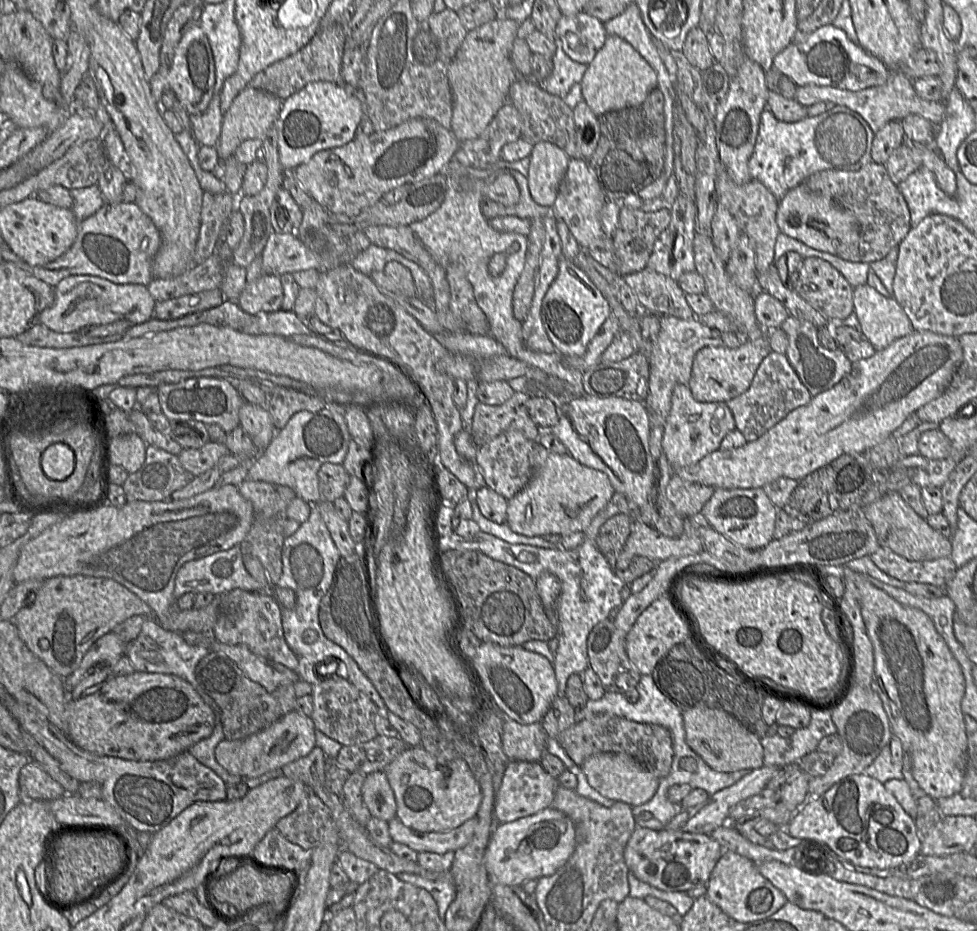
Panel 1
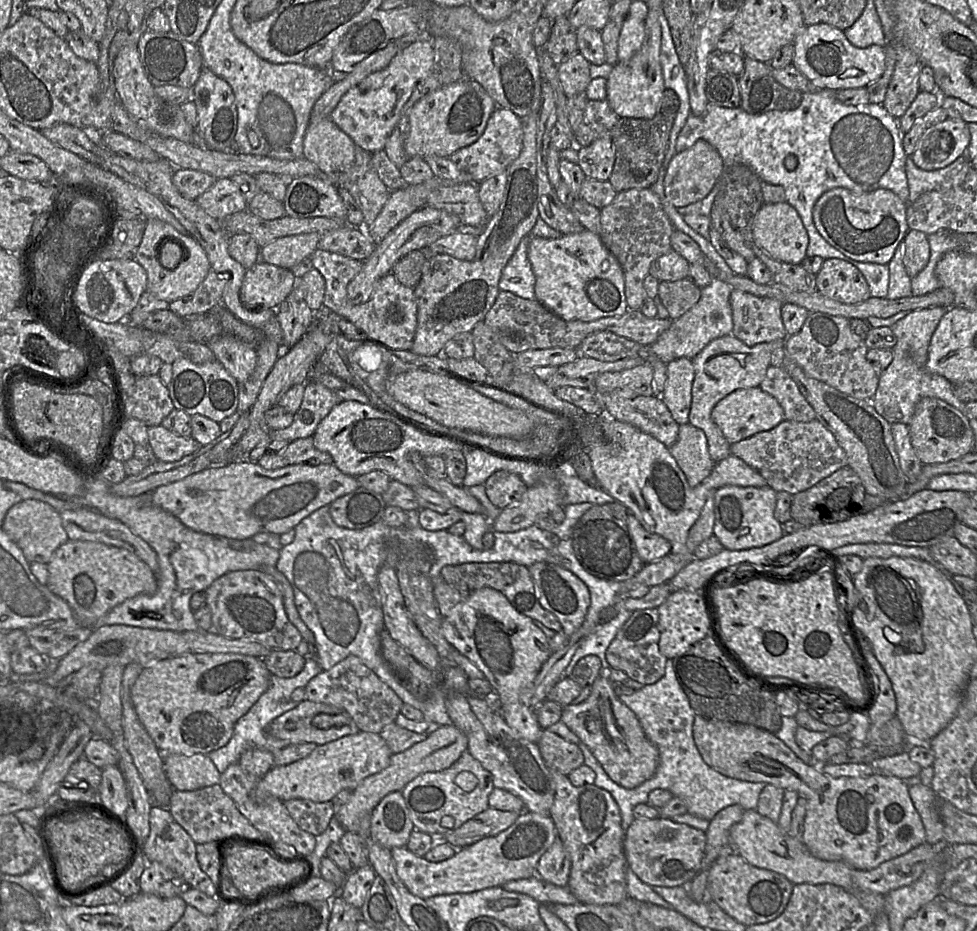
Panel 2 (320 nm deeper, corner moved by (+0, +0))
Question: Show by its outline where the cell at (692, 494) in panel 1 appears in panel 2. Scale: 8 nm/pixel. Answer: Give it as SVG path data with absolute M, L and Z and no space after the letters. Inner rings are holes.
M733 334L712 340L693 359L694 380L689 423L704 431L711 459L718 463L729 456L731 444L711 418L714 406L729 393L743 388L758 387L764 380L774 351L784 348L784 340L748 346Z

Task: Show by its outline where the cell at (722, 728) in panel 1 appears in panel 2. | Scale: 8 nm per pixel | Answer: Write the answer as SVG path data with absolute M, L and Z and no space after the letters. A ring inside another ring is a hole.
M695 716L693 739L704 762L720 774L747 782L771 784L792 790L807 800L802 842L809 852L825 861L842 861L857 870L872 870L908 853L925 842L925 828L909 796L909 786L890 774L833 778L820 771L820 764L802 762L775 734L753 725L731 724Z

